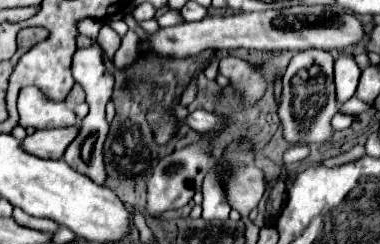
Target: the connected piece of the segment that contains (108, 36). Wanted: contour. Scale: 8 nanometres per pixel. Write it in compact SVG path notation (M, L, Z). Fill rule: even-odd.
M115 16L105 18L105 22L103 22L101 30L99 30L99 36L97 36L99 46L107 52L109 58L113 58L113 54L117 52L117 48L119 48L119 44L121 44L121 36L119 36L119 34L109 26L109 22L107 22L107 20L113 20L113 18L115 18Z

